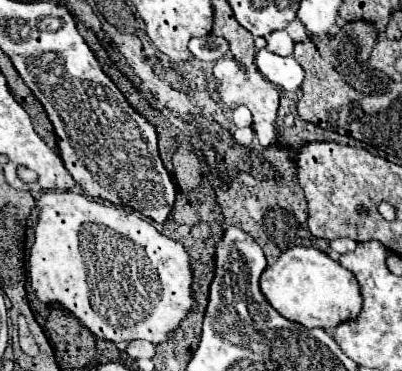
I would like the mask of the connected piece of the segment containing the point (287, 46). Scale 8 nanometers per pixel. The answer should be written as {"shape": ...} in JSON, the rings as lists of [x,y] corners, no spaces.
{"shape":[[[273,31],[269,37],[267,37],[267,49],[271,53],[277,53],[277,55],[291,55],[293,53],[293,39],[287,35],[287,31]]]}

